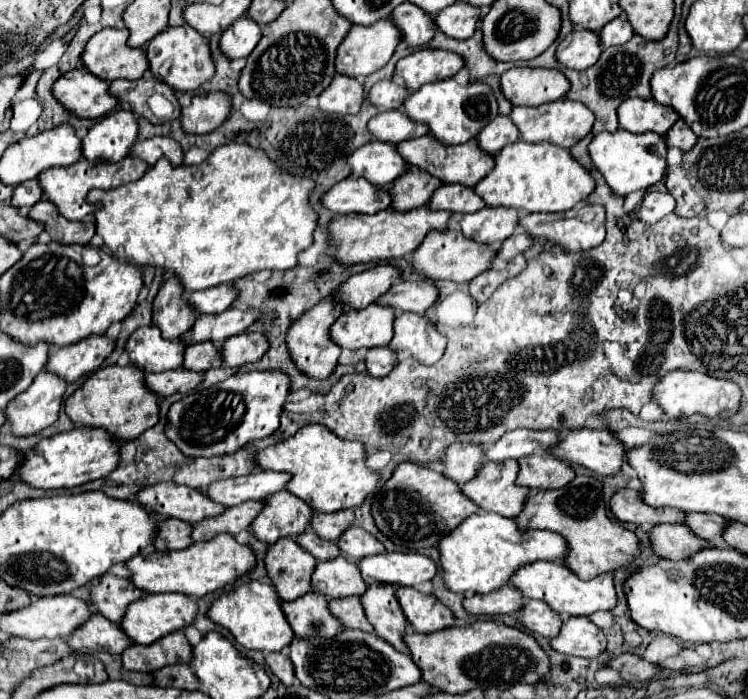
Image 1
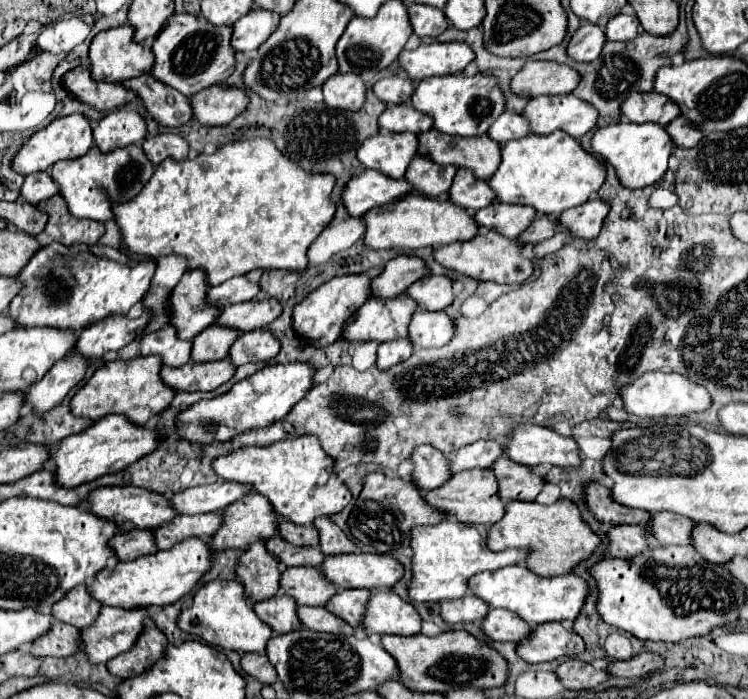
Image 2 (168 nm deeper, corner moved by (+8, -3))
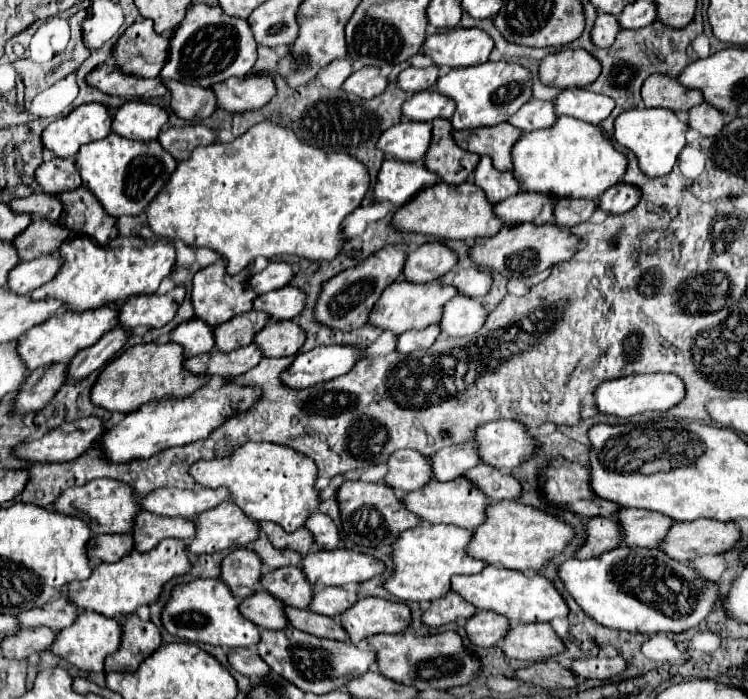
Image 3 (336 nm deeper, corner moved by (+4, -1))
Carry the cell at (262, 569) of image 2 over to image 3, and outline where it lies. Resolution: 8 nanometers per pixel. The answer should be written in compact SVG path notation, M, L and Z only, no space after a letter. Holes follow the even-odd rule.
M237 548L221 562L221 580L237 600L251 596L261 576L261 560L253 550Z

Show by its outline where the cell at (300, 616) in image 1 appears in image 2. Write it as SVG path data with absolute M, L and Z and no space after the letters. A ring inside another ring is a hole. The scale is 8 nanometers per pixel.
M277 594L265 602L255 604L255 612L277 634L287 634L303 628L301 620L297 618L297 602L285 594Z

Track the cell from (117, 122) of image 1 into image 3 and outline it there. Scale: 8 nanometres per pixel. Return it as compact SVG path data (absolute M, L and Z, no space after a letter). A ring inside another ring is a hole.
M131 100L123 104L113 118L113 132L131 140L157 140L159 132L167 124L169 114L165 108L141 100Z

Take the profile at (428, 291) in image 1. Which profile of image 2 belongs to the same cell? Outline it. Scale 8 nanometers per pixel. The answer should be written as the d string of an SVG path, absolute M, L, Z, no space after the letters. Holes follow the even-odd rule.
M431 276L431 278L419 278L413 286L405 290L409 298L417 302L419 308L425 310L443 310L453 302L453 290L451 290L451 278L447 276Z

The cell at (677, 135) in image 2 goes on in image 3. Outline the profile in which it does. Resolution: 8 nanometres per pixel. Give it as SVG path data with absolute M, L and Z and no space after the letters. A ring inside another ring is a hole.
M703 102L689 110L689 126L701 132L701 136L713 136L725 126L725 116L721 110Z

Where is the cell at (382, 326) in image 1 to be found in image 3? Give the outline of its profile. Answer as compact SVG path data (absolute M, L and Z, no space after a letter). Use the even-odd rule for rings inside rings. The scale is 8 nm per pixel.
M397 280L393 282L375 304L369 322L383 330L393 330L395 334L403 334L413 328L427 328L431 324L437 324L441 320L441 308L457 294L453 286L445 286L441 282L429 282L429 284L415 284L409 280Z

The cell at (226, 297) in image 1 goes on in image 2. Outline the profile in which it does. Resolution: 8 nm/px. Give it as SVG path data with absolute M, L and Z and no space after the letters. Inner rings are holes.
M241 276L241 278L231 278L229 282L223 282L221 286L211 286L207 290L205 302L215 308L225 308L229 304L253 300L257 296L259 296L259 286L251 284L247 276Z

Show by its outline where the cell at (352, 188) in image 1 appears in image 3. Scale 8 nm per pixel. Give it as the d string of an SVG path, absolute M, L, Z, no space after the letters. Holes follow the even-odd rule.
M385 158L377 176L373 196L377 202L389 200L395 206L401 206L413 200L413 196L417 196L419 190L425 190L437 182L439 182L437 174L427 170L423 160L403 162Z

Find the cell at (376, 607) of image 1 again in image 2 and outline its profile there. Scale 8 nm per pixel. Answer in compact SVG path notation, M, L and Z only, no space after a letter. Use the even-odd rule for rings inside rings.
M343 590L341 594L335 594L329 600L327 608L335 616L341 616L345 622L349 622L353 628L359 628L363 626L369 596L371 596L369 590Z

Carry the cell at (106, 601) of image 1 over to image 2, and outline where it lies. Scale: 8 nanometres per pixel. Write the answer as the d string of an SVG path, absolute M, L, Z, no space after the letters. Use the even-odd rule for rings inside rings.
M81 584L75 586L61 602L57 602L51 614L61 622L71 622L73 626L87 628L97 620L101 608L101 602L93 602L93 598L89 598L87 586Z

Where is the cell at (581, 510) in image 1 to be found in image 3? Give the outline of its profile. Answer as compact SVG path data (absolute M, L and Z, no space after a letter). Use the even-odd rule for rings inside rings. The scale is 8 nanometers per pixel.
M517 500L491 502L485 508L485 514L485 522L473 532L465 550L471 558L483 560L489 566L503 566L519 572L539 572L553 556L561 554L573 538L573 528L569 524Z

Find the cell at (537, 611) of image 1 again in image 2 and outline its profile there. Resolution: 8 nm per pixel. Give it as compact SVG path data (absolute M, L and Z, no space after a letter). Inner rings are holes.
M493 608L489 610L483 622L483 630L493 640L523 642L529 636L529 630L533 630L533 626L529 626L527 622L521 622L521 618L517 618L517 614L513 614L511 610Z

